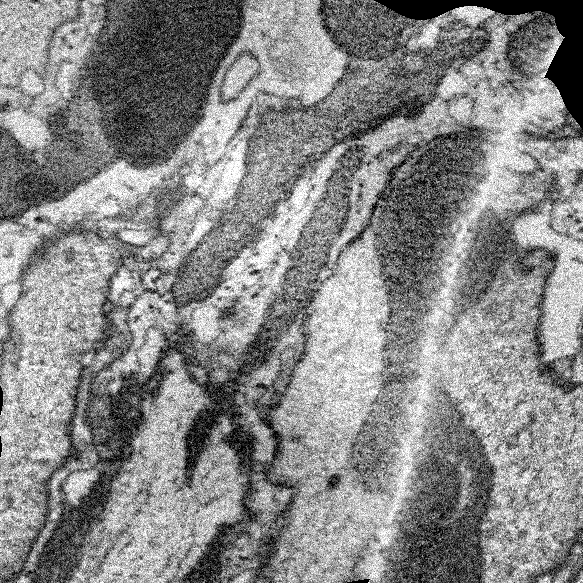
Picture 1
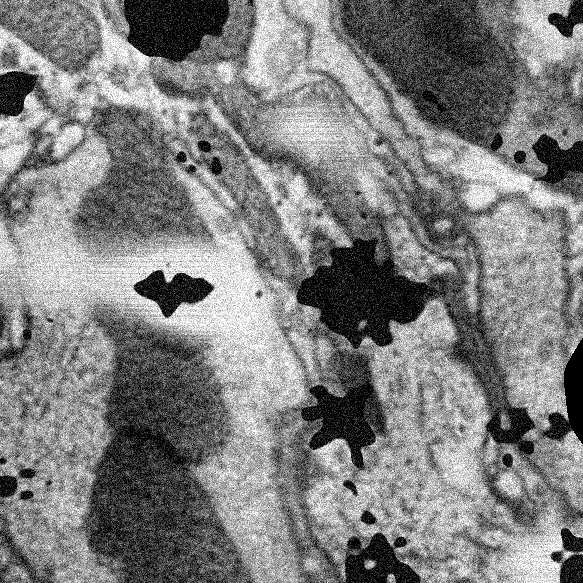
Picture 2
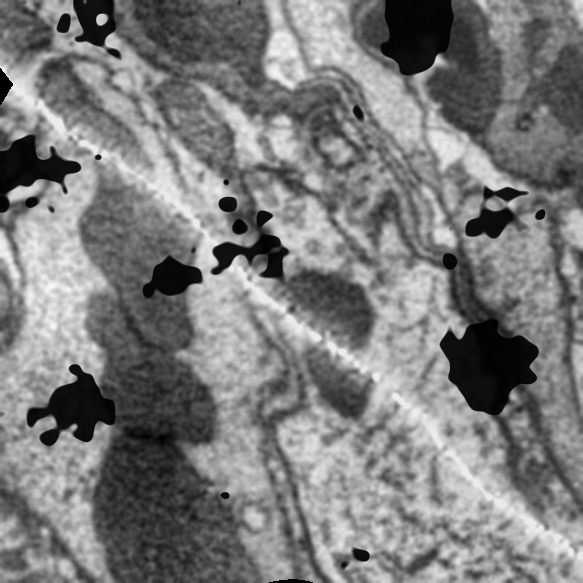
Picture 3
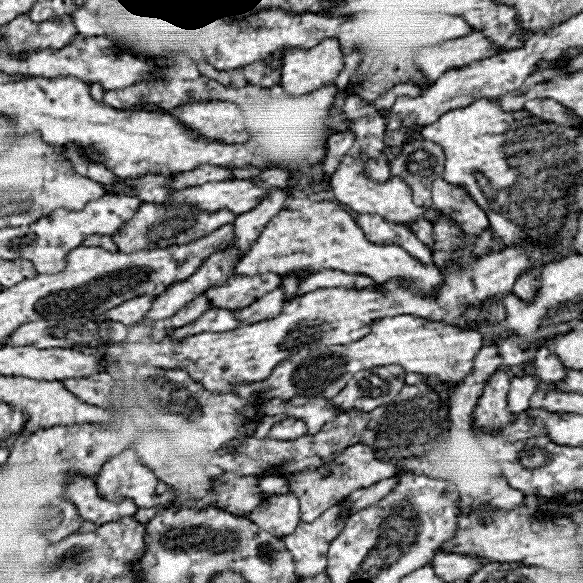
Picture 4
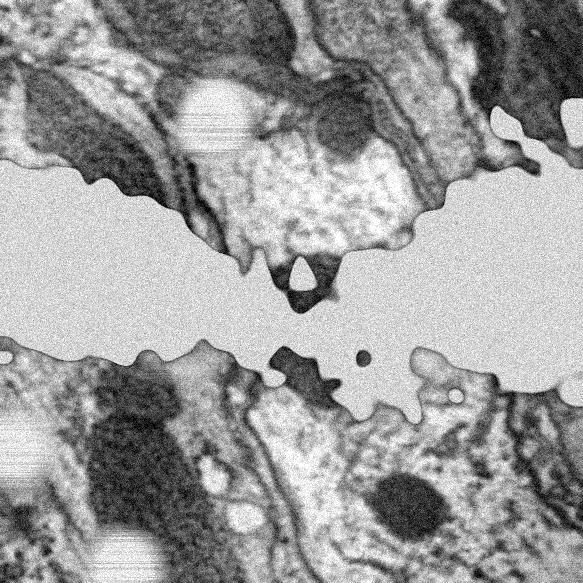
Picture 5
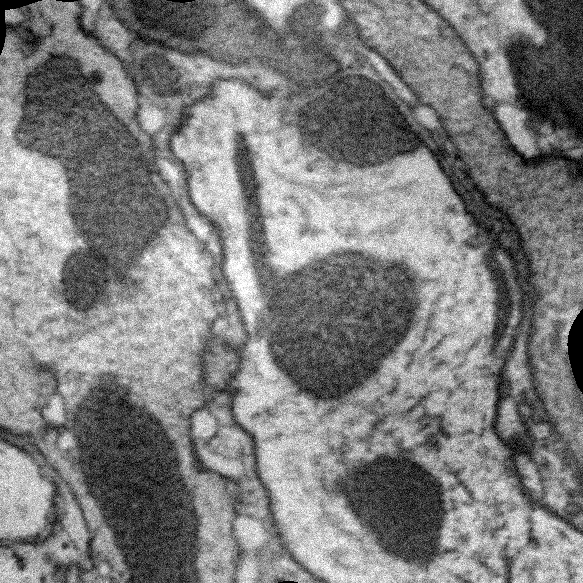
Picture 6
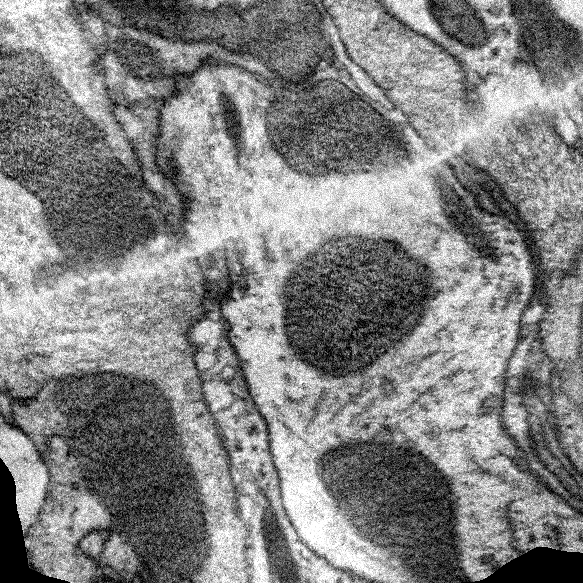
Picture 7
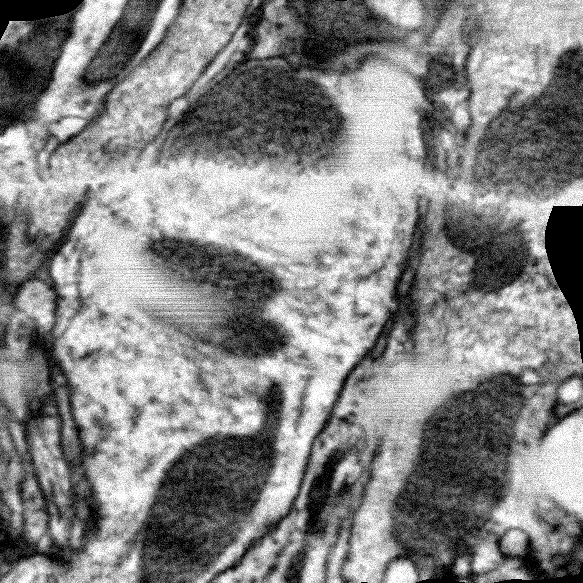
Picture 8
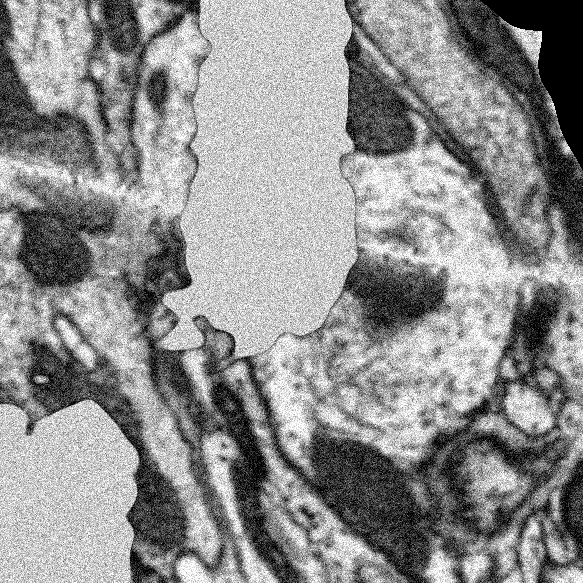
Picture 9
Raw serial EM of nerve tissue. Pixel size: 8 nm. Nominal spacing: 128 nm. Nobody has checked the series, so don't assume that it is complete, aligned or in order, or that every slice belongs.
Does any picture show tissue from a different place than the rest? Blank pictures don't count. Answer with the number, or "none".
4

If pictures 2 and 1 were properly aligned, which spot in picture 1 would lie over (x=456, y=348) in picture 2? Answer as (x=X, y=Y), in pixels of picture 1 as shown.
(x=118, y=336)

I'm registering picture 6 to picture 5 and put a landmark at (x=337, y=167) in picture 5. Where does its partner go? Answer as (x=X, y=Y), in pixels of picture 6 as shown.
(x=352, y=171)

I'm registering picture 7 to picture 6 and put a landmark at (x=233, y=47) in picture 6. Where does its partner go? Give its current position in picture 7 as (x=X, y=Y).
(x=234, y=52)

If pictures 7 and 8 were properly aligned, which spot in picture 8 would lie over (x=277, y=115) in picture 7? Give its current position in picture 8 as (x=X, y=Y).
(x=321, y=121)

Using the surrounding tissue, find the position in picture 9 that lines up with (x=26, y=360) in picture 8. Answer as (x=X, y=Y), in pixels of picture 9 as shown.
(x=540, y=373)

